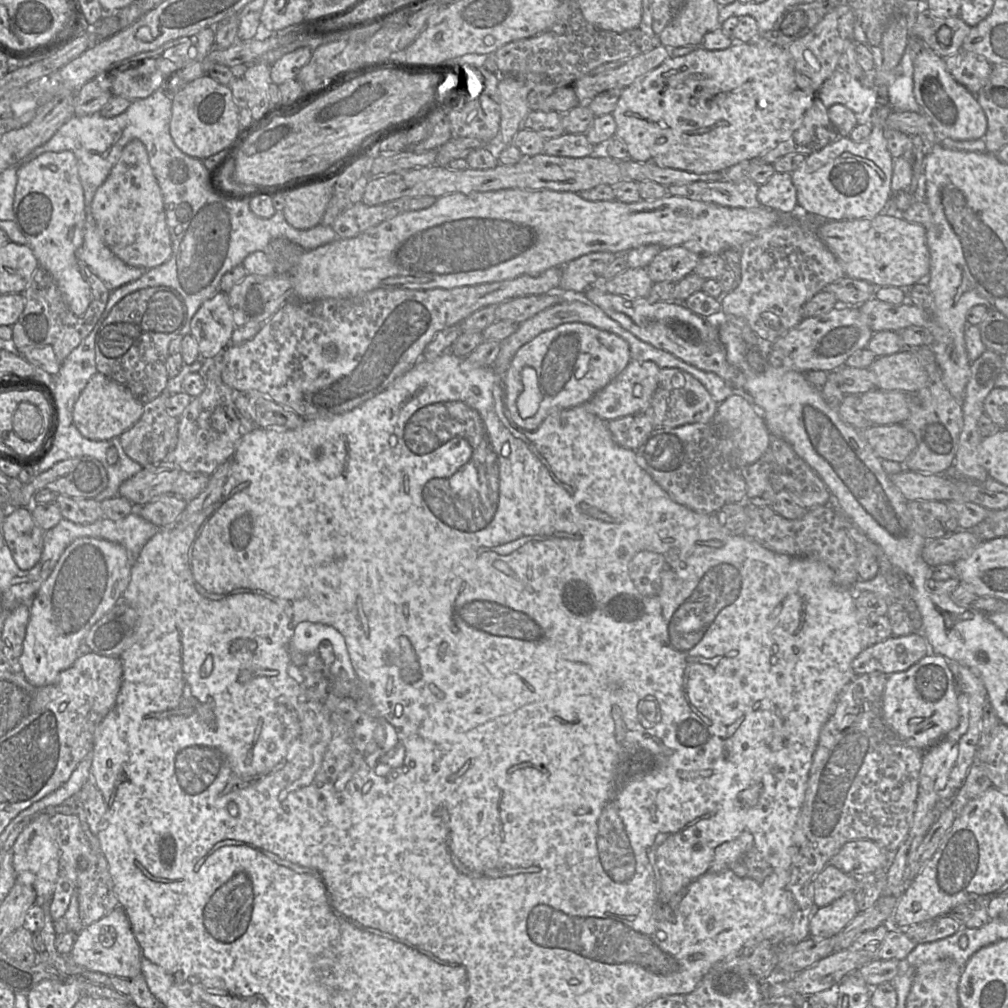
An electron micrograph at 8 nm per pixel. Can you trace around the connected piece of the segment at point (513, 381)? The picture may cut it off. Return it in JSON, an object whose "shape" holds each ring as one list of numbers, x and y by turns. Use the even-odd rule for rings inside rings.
{"shape":[[571,322,546,330,524,344,502,376,506,410,514,424,536,430,554,408,585,404,630,363,629,344,620,336,589,324],[523,399,538,403,535,414,525,413]]}

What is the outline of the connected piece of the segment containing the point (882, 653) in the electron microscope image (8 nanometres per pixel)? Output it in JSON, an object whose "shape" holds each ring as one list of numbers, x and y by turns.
{"shape":[[921,631,899,637,889,637,864,649,852,662,856,675,868,672,883,672,887,676,907,670,931,653]]}

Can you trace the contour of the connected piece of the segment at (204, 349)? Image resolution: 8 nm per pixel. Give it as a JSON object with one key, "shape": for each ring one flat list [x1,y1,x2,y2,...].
{"shape":[[218,291,204,301,190,321,190,334,196,340,200,356,203,359,212,358,225,349,230,344,234,328,233,314,226,293,222,291]]}

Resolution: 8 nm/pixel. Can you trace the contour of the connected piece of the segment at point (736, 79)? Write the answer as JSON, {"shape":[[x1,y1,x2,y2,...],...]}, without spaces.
{"shape":[[759,35,753,41,734,42,723,50,707,50,699,46,689,54,667,58,624,88,611,114,617,125,615,137,626,145,630,159,706,174,759,158,789,139,800,127,816,95,798,87,794,60,787,46,774,45]]}

